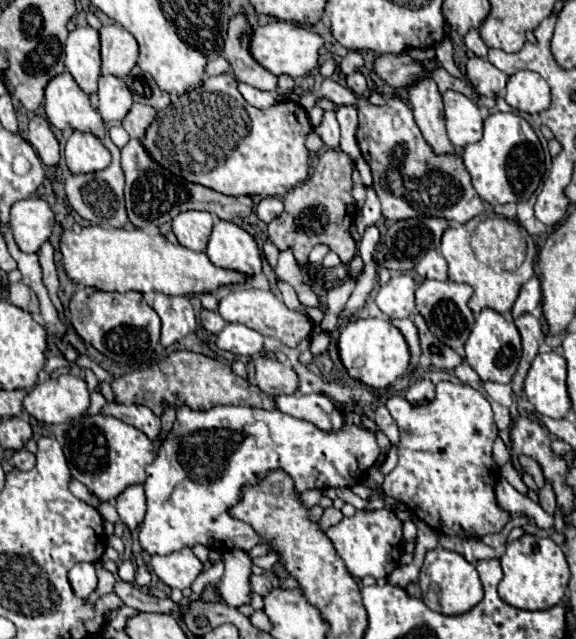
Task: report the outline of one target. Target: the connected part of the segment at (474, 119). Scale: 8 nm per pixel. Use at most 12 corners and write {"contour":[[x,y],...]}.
{"contour":[[454,90],[442,100],[450,142],[458,150],[482,138],[478,104]]}

